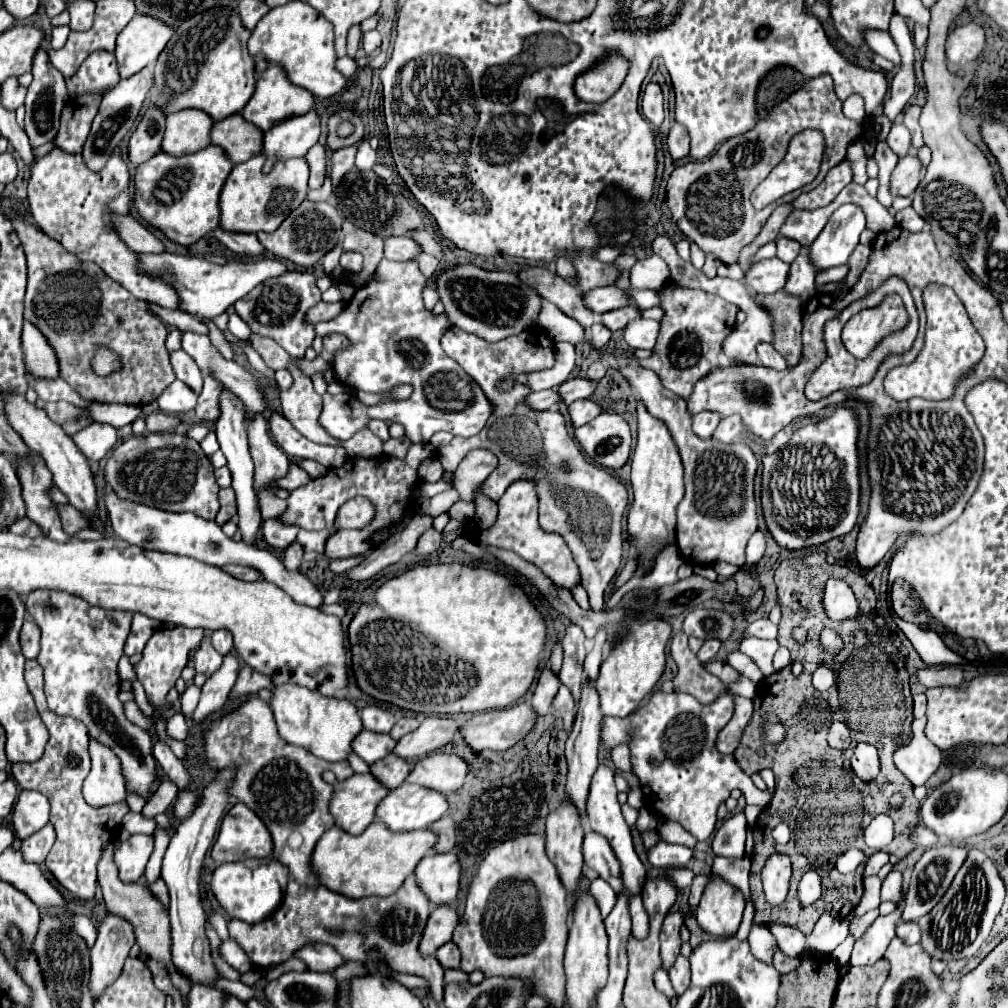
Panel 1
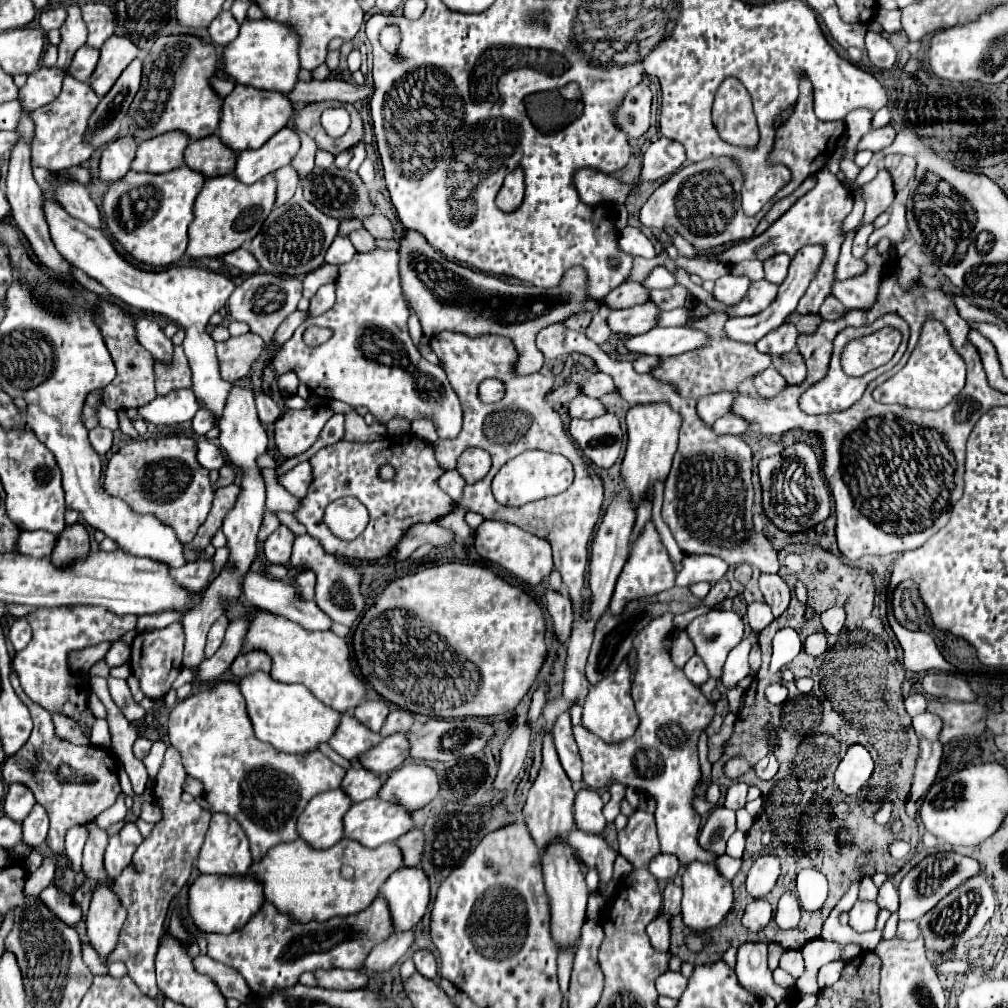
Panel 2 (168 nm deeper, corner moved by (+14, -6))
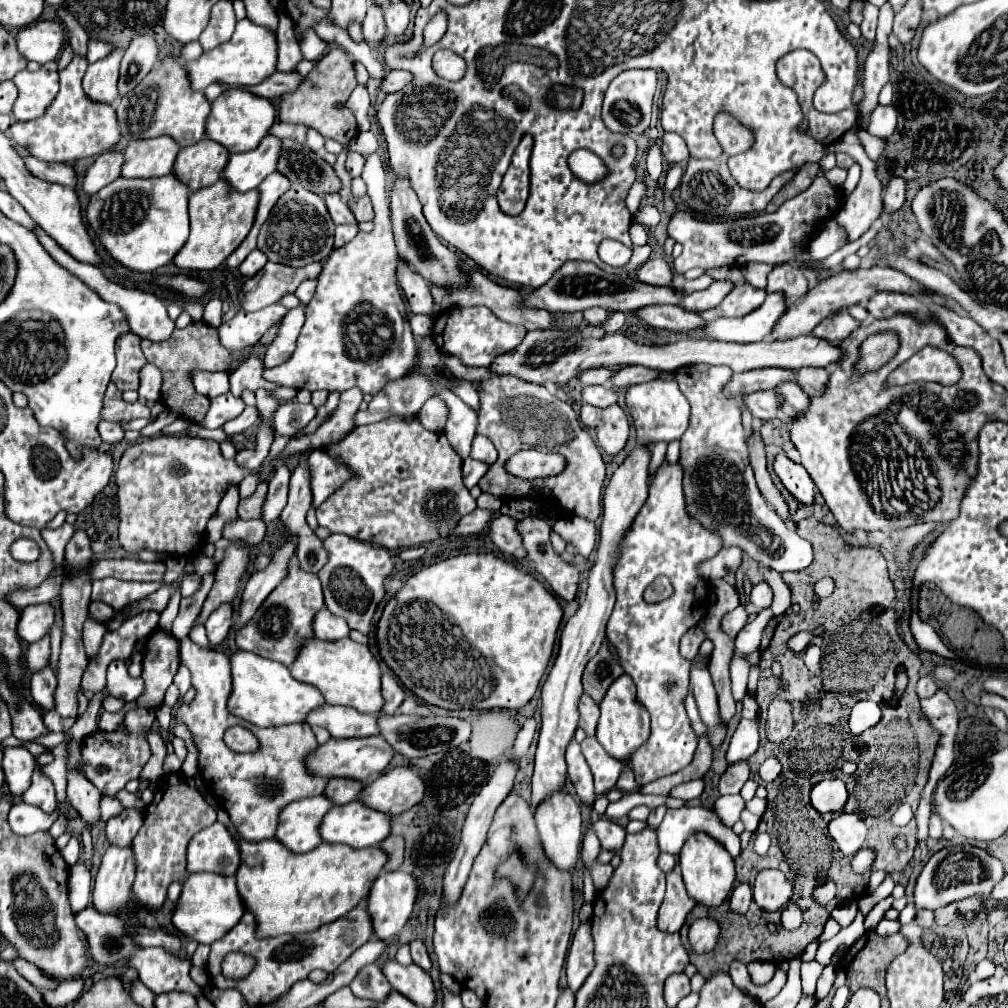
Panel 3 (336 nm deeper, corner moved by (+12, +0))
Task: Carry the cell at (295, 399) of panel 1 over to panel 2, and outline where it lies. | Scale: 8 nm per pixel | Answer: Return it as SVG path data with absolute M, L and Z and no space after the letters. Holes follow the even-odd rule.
M258 271L254 275L250 275L248 279L244 279L244 283L232 291L228 311L230 311L232 319L248 323L250 331L260 335L264 339L264 343L270 345L276 327L288 317L288 305L296 307L300 299L302 299L302 281L298 277L282 279L282 277Z

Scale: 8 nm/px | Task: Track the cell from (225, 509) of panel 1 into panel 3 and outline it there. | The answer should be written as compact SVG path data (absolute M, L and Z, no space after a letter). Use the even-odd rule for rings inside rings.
M260 483L252 497L240 499L240 503L238 503L240 519L258 519L260 517L260 505L264 503L264 497L266 497L266 483Z

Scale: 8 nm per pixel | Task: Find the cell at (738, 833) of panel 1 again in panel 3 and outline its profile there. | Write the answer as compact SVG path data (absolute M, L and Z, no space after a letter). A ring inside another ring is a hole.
M726 795L726 797L720 797L716 799L712 811L720 817L720 821L726 825L726 827L732 827L738 817L740 817L740 811L744 809L744 801L740 795Z

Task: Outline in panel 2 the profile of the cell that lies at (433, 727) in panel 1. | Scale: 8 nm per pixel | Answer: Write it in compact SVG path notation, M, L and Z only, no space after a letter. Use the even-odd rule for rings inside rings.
M394 733L390 737L384 737L382 743L378 743L372 751L362 755L362 759L358 759L358 765L384 777L408 759L408 747L410 745L404 733Z

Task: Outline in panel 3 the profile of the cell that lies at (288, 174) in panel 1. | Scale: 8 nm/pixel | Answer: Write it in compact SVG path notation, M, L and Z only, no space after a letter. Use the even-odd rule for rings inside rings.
M224 179L216 181L212 187L190 193L190 237L184 249L180 249L180 253L174 257L174 263L184 271L216 269L250 233L256 219L258 201L258 189L238 193L228 183L224 183Z

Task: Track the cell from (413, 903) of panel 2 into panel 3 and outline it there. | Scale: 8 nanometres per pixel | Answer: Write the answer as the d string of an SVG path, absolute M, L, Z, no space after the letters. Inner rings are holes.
M382 871L368 897L374 935L382 941L396 937L410 919L418 899L418 879L404 871Z

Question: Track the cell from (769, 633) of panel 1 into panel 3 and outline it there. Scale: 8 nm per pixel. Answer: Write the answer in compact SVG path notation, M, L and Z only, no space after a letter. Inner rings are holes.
M760 581L752 587L752 593L750 593L750 603L756 607L756 609L768 609L772 605L772 589L768 587L768 583Z

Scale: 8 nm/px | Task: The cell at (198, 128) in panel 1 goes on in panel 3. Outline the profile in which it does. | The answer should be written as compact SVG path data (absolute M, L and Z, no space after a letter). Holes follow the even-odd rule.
M164 135L156 139L140 139L130 141L124 149L124 177L162 177L172 173L174 161L178 157L180 145Z

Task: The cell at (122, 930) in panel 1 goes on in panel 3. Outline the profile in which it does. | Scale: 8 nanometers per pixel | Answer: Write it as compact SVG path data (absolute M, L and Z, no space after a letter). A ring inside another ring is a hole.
M108 847L92 889L92 905L104 915L120 915L130 899L134 871L130 847Z

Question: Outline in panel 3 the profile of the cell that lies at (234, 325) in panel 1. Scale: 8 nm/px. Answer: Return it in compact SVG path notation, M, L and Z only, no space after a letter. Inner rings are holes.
M270 305L256 313L240 311L226 325L220 325L220 341L230 351L242 351L246 345L256 345L266 329L284 315L286 309L282 305Z

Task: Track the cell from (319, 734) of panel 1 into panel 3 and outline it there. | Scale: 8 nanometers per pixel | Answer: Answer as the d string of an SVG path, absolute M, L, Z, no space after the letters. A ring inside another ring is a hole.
M236 651L230 657L230 661L232 661L232 697L228 699L228 709L232 715L242 717L256 727L306 723L308 713L326 703L326 699L314 685L292 679L288 667L282 663L244 651Z

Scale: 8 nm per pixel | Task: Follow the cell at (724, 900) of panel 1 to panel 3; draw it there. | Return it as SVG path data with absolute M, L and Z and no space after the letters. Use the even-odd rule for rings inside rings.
M696 833L694 837L690 837L686 841L684 849L680 851L678 863L682 869L682 877L684 877L688 895L698 905L714 909L726 901L726 897L730 895L730 891L734 887L736 873L734 873L734 859L730 857L728 851L724 851L724 847L718 841L714 841L712 837L704 835L704 833Z

